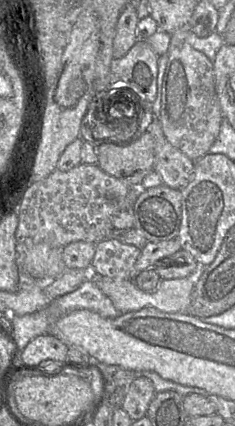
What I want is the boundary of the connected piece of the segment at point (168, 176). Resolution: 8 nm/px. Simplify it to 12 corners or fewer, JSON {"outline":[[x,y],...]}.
{"outline":[[154,118],[154,166],[164,185],[182,189],[194,162],[166,139]]}

